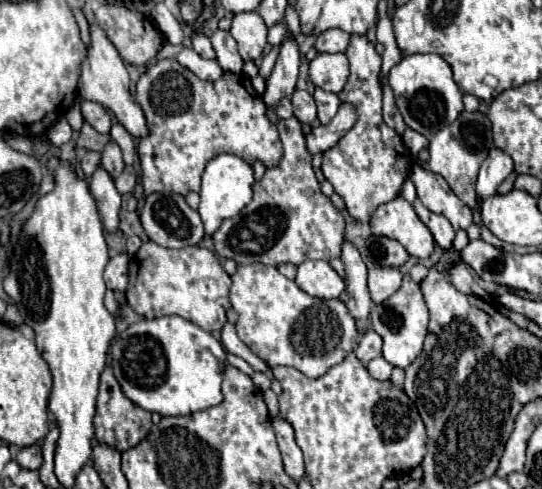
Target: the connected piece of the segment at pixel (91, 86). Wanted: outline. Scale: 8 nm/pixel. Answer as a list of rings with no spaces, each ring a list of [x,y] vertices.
[[[91,24],[91,48],[87,50],[87,58],[83,62],[83,70],[81,70],[81,80],[79,80],[79,98],[81,100],[93,100],[105,108],[109,108],[119,124],[137,140],[145,138],[149,134],[145,116],[141,106],[135,102],[135,98],[129,92],[129,72],[119,56],[119,52],[115,50],[115,46],[107,40],[103,28],[99,24]]]

